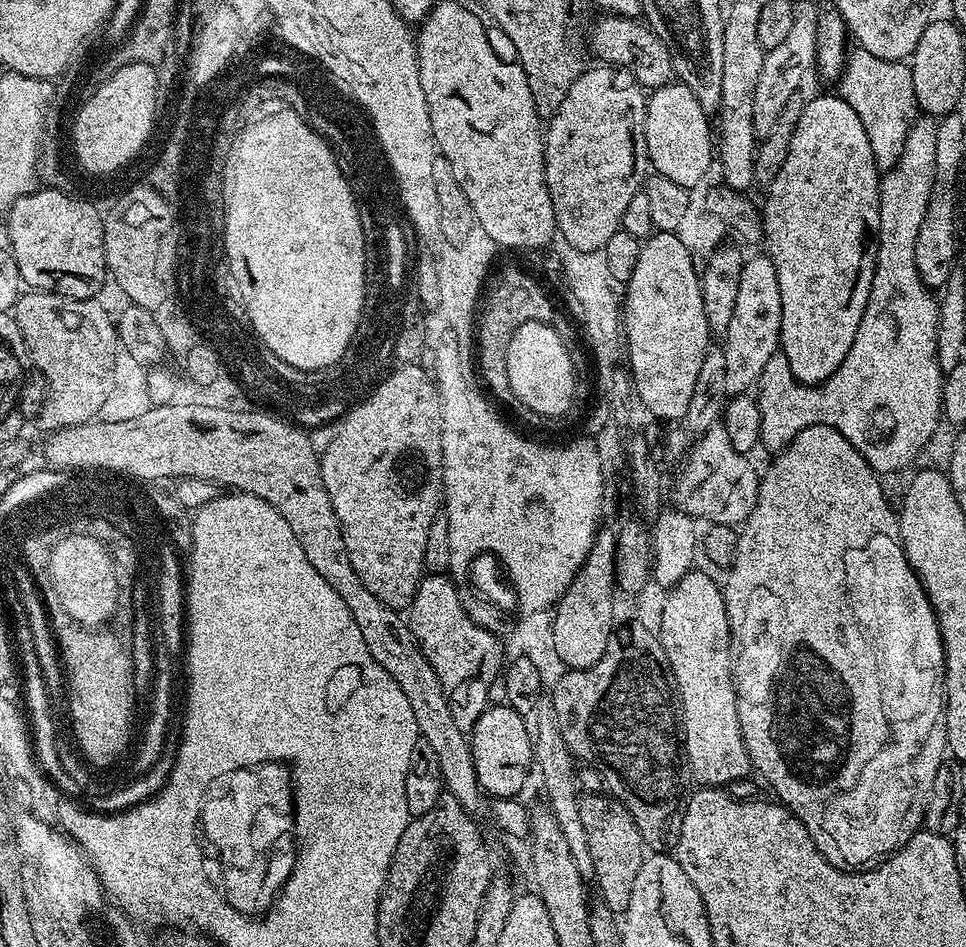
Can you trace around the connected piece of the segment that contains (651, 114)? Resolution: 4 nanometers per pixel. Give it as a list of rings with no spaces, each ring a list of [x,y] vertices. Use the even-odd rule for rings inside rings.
[[[673,82],[663,84],[661,88],[651,89],[646,106],[646,118],[642,122],[646,134],[646,150],[651,171],[657,176],[670,178],[670,182],[678,182],[678,186],[692,190],[714,164],[714,128],[708,125],[709,113],[702,110],[698,98],[694,98],[694,90],[685,84]]]

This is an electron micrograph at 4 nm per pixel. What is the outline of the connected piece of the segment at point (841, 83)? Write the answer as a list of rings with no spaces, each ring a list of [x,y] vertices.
[[[859,46],[849,51],[844,61],[844,73],[838,81],[838,95],[854,109],[854,114],[870,138],[870,150],[881,173],[891,170],[902,158],[902,146],[906,146],[906,134],[910,134],[912,123],[918,119],[914,78],[911,67],[903,60],[887,60],[862,50]]]

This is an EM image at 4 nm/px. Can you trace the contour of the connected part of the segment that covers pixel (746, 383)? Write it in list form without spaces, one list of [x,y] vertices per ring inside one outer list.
[[[766,254],[749,257],[740,274],[734,313],[722,344],[725,354],[724,390],[728,398],[745,395],[755,387],[763,367],[779,349],[780,328],[781,295],[774,264]]]

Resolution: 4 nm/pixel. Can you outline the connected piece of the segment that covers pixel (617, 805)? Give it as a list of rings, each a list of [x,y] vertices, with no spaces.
[[[611,794],[604,796],[579,797],[578,820],[584,827],[584,840],[588,843],[588,856],[592,859],[592,868],[596,871],[596,884],[600,887],[603,903],[614,913],[622,914],[630,906],[630,894],[634,890],[634,878],[638,878],[638,870],[642,870],[642,862],[646,855],[646,845],[642,834],[638,834],[638,826],[634,826],[634,818],[630,818],[630,810],[622,806],[622,802]]]

